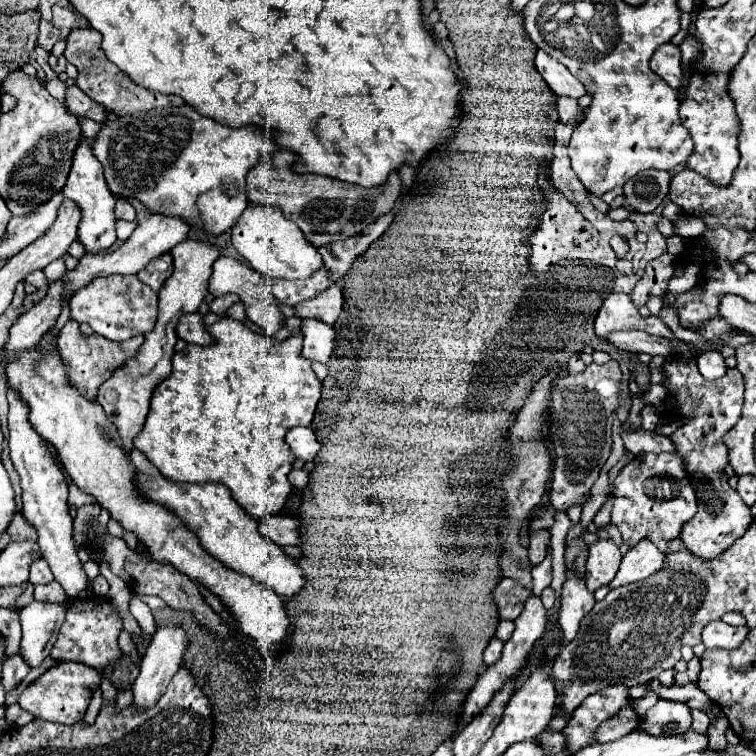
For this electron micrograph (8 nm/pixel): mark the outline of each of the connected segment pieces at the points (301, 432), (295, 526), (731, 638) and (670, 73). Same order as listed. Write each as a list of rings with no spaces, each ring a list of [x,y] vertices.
[[[296,426],[296,428],[288,430],[286,442],[292,448],[292,452],[300,460],[306,460],[306,462],[314,460],[316,454],[320,452],[320,448],[322,448],[322,444],[316,438],[316,432],[312,428],[308,428],[308,426]]]
[[[278,514],[274,518],[260,520],[258,526],[260,526],[260,532],[278,546],[298,546],[300,544],[302,522],[298,518]]]
[[[716,620],[704,628],[702,642],[706,648],[738,648],[746,640],[748,632],[748,626],[730,626],[722,620]]]
[[[662,44],[650,58],[650,68],[656,72],[670,88],[682,86],[682,68],[680,68],[680,48],[674,44]]]

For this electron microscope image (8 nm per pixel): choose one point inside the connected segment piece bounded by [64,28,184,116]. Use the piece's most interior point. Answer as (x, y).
(98, 78)

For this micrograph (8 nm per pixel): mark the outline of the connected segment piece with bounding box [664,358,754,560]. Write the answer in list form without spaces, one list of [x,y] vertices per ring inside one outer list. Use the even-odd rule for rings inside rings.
[[[672,358],[668,360],[664,374],[668,376],[664,384],[668,388],[668,398],[664,404],[666,412],[686,420],[686,424],[682,424],[670,438],[676,444],[678,454],[686,462],[688,476],[698,496],[698,512],[688,524],[684,524],[680,540],[692,556],[702,560],[714,560],[738,538],[742,538],[754,520],[750,508],[742,502],[738,492],[730,488],[728,476],[724,474],[724,466],[728,464],[728,452],[724,448],[722,436],[740,418],[744,402],[744,380],[740,372],[732,368],[720,380],[708,382],[698,372],[694,360],[684,362]]]

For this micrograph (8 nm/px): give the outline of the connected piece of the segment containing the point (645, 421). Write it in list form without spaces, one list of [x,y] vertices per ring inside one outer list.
[[[646,406],[646,408],[642,410],[642,428],[644,428],[644,430],[654,430],[658,422],[660,422],[660,418],[656,416],[654,408],[648,408],[648,406]]]

